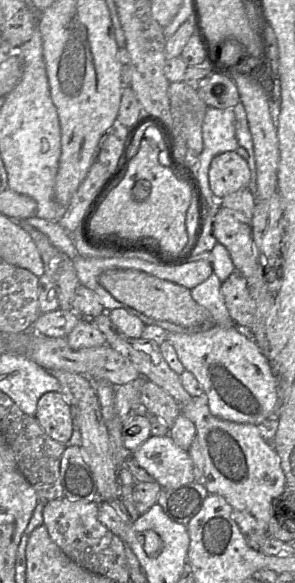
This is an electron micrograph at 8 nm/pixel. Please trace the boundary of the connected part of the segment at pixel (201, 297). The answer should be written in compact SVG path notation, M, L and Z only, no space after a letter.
M212 274L205 282L190 290L191 296L196 303L210 312L216 324L236 326L224 303L221 284L218 277Z

